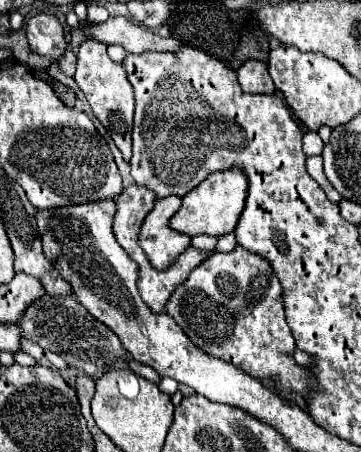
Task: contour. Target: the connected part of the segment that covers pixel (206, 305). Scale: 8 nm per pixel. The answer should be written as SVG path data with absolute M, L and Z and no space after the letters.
M239 244L233 252L215 252L201 262L167 302L167 314L207 354L231 362L259 381L275 377L275 392L295 390L307 396L313 386L311 372L291 358L295 340L285 322L279 278L263 256L255 256Z

